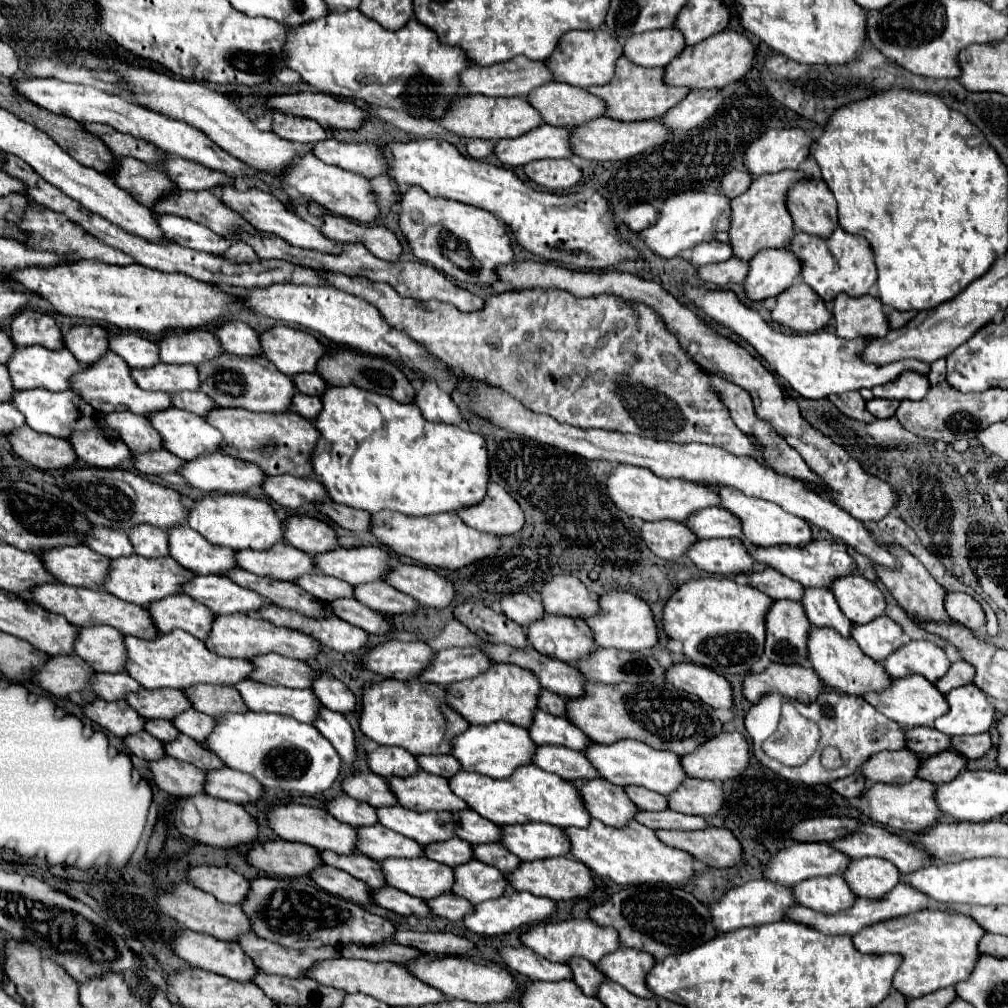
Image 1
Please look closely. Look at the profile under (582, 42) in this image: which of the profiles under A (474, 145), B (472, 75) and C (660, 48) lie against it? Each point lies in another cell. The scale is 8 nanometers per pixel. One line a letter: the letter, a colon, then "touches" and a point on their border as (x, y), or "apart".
A: apart
B: touches (548, 69)
C: touches (622, 48)

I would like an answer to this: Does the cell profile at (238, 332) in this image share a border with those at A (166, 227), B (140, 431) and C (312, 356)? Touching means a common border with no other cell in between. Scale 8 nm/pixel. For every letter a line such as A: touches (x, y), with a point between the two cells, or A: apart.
A: apart
B: apart
C: touches (260, 344)

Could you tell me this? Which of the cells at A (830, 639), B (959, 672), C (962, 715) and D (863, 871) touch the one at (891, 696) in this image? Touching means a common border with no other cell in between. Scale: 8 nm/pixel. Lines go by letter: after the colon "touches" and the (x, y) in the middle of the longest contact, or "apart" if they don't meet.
A: touches (878, 689)
B: touches (939, 690)
C: touches (945, 712)
D: apart

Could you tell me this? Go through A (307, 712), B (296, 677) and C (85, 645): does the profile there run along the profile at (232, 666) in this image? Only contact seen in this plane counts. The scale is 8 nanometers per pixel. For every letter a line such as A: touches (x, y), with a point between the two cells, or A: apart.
A: touches (240, 680)
B: touches (253, 667)
C: touches (126, 652)

